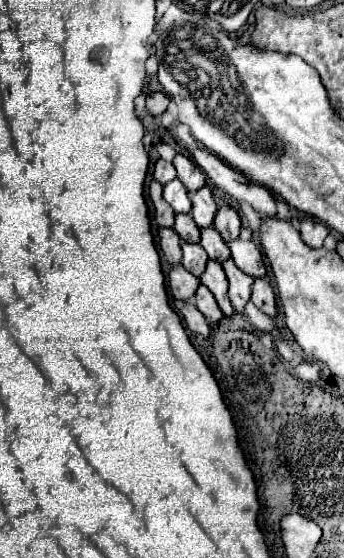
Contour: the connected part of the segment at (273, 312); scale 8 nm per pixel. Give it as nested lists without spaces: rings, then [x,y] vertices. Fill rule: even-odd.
[[[255,279],[253,283],[253,295],[251,301],[265,311],[269,317],[277,317],[277,301],[275,301],[275,293],[273,287],[267,279]]]

